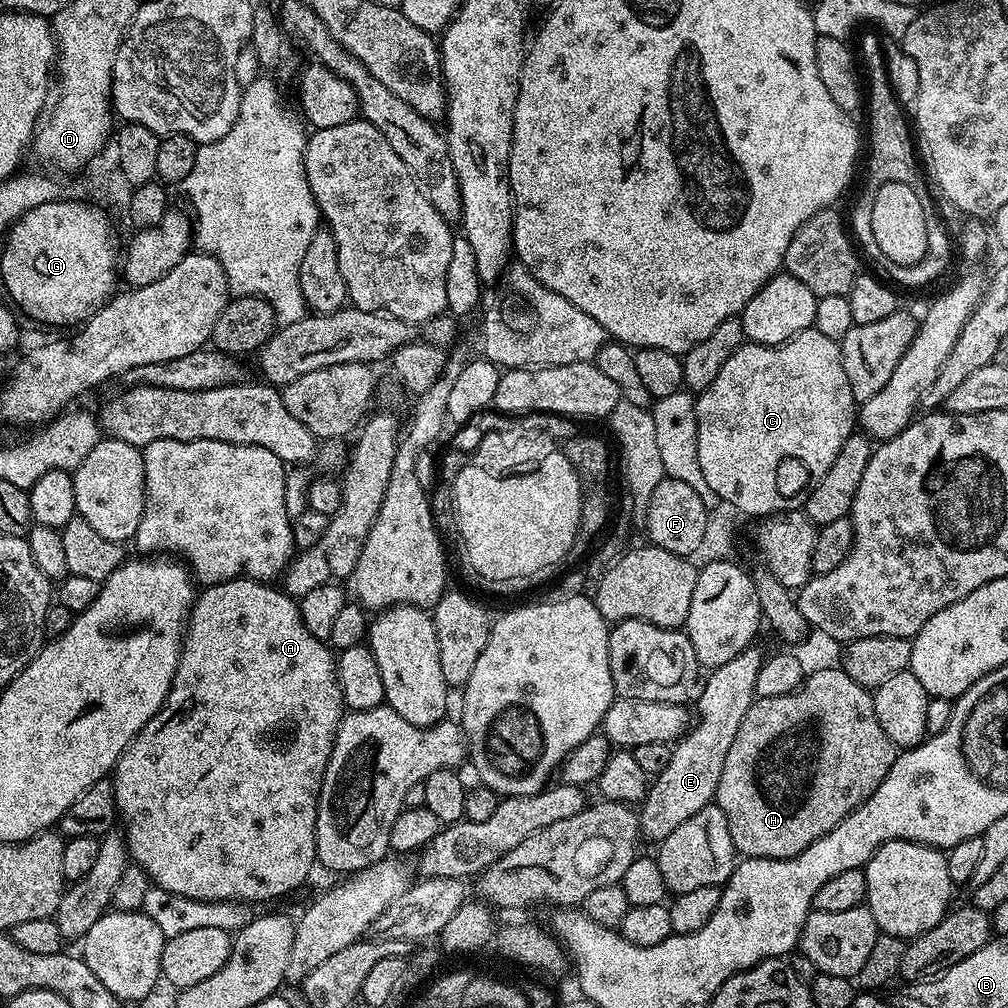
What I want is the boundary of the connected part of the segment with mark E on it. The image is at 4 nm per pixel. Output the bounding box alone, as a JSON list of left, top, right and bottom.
[639,646,766,841]

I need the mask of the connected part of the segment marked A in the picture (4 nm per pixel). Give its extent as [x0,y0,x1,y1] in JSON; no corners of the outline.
[110,578,346,902]

